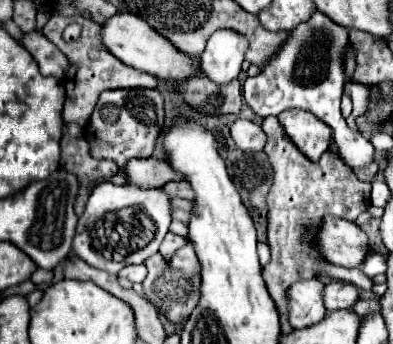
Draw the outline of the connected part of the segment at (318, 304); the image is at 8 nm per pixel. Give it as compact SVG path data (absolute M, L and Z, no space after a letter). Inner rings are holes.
M314 278L306 282L296 282L292 290L288 292L290 300L290 324L294 328L308 328L324 320L326 306L322 300L324 282Z

